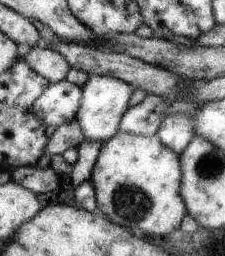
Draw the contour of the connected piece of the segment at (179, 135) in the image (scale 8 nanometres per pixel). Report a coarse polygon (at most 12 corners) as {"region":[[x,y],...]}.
{"region":[[168,114],[157,135],[180,156],[196,135],[192,117]]}

